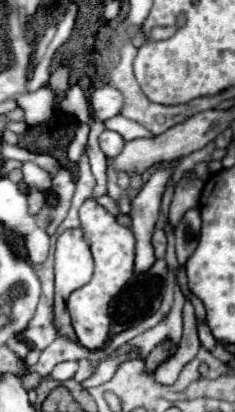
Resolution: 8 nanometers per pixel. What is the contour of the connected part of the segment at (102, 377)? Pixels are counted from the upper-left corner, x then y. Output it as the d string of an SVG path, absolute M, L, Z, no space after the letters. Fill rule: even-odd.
M132 347L128 353L114 355L114 357L108 357L108 359L104 359L104 361L100 361L100 365L98 365L98 369L96 369L96 375L90 377L90 379L86 379L86 381L82 381L82 387L90 389L90 387L96 387L96 385L102 385L102 383L110 381L112 375L116 373L116 369L120 367L120 363L124 363L124 361L136 357L136 355L138 355L138 349Z

